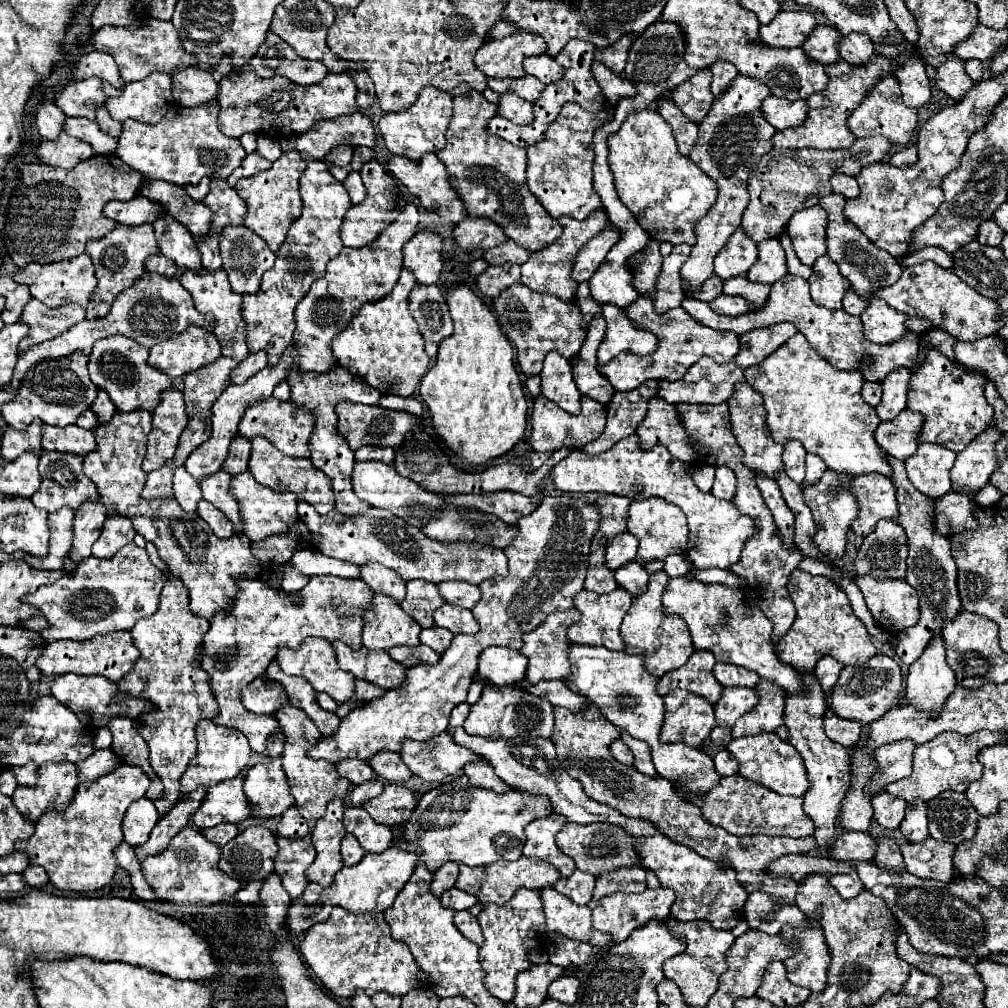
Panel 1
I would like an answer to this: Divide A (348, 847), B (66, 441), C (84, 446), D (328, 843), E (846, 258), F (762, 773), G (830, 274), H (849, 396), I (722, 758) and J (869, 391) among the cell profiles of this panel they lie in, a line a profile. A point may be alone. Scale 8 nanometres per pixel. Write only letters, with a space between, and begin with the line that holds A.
A
B C
D
E
F
G
H
I
J

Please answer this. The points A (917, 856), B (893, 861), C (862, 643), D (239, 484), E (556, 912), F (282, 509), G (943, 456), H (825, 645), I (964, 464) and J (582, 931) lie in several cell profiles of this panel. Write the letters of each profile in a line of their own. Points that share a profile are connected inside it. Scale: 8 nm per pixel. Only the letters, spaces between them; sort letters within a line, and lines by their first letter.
A
B
C H
D F
E J
G
I

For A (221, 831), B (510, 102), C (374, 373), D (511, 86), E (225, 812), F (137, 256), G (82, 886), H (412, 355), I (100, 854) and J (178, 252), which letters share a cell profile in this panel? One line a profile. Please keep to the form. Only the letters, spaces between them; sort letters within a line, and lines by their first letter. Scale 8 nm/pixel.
A
B
C H
D
E
F
G I
J

